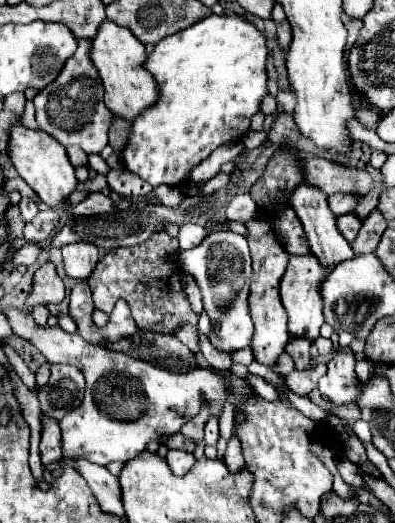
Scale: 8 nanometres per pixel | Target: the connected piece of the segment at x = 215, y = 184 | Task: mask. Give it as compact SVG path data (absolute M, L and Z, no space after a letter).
M218 173L218 175L212 177L208 183L204 183L204 187L206 187L204 193L208 195L208 193L214 193L216 189L222 189L222 187L228 183L228 177L230 177L230 175L226 175L226 173Z

